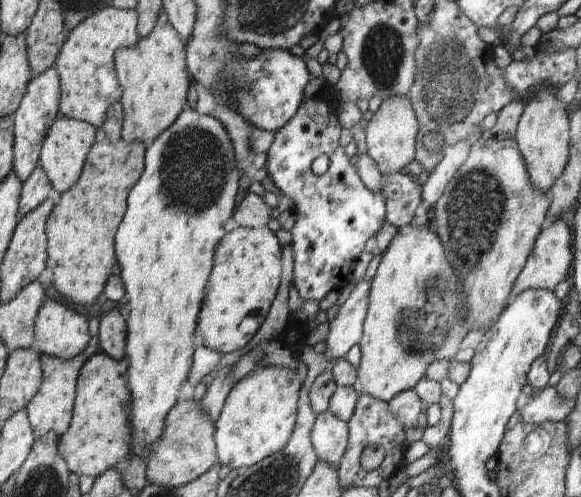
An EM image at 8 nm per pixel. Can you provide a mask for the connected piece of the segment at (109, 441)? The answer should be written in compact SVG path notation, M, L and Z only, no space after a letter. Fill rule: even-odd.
M118 309L106 311L100 318L99 339L102 352L85 361L76 382L75 404L69 428L58 438L57 448L70 472L98 477L115 468L131 450L130 410L132 398L128 389L129 357L125 354L127 326Z

